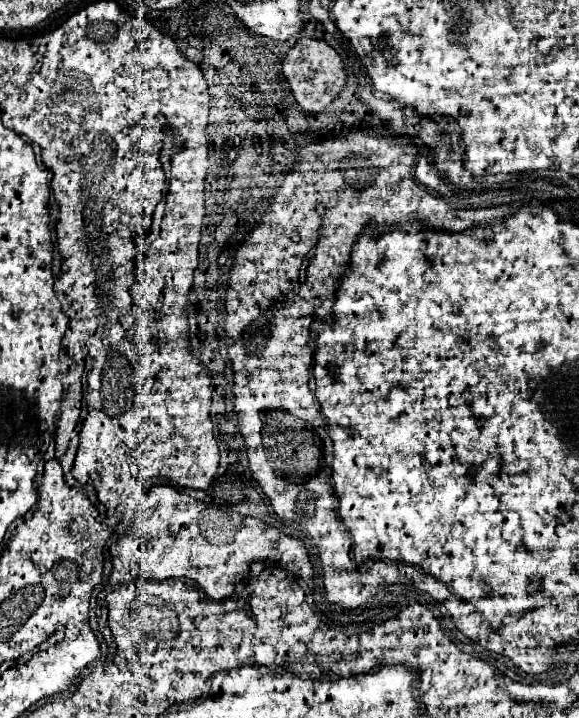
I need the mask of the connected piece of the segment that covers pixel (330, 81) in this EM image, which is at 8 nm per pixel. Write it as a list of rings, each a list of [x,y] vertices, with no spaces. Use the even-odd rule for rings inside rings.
[[[302,38],[284,54],[282,74],[286,76],[286,80],[290,84],[290,92],[296,98],[298,106],[312,114],[322,112],[324,106],[328,106],[338,96],[340,88],[346,82],[344,64],[340,60],[338,52],[324,40],[316,40],[316,38]]]

